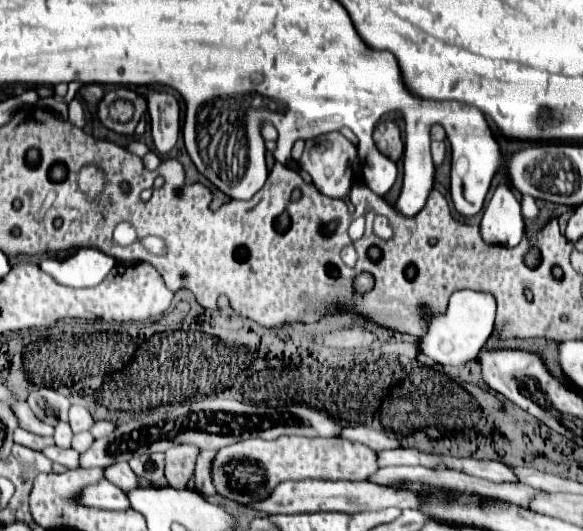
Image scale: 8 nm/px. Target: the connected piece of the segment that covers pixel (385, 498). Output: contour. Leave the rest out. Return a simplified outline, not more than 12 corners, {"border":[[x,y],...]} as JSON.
{"border":[[283,481],[269,515],[421,509],[413,491],[369,481]]}

